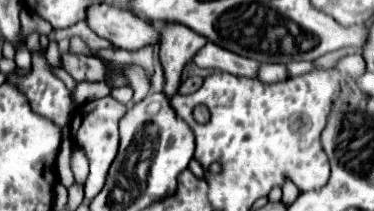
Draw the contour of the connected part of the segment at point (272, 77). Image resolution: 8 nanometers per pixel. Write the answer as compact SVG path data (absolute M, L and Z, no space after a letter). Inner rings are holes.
M262 64L262 82L280 82L280 80L288 80L288 68L284 64Z

